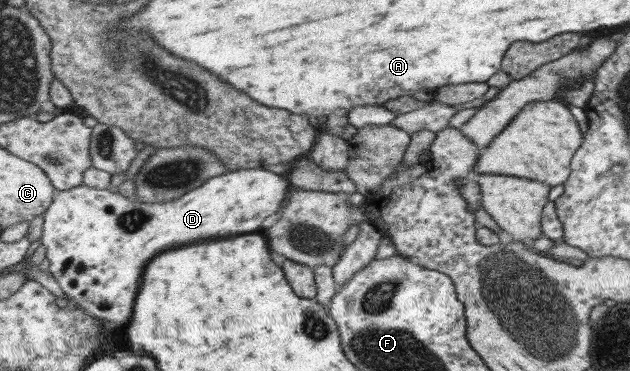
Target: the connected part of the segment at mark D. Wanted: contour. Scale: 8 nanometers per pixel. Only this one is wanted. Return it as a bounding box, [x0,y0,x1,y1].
[41,168,293,329]

